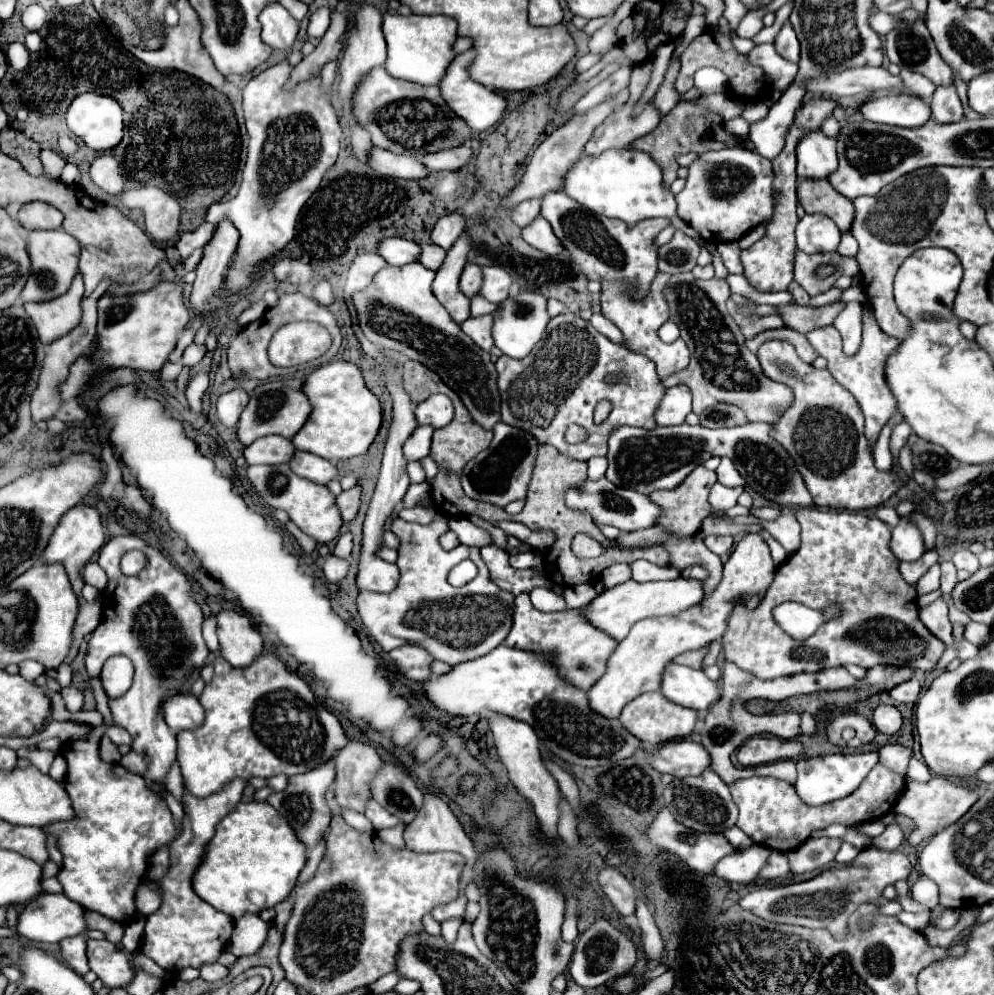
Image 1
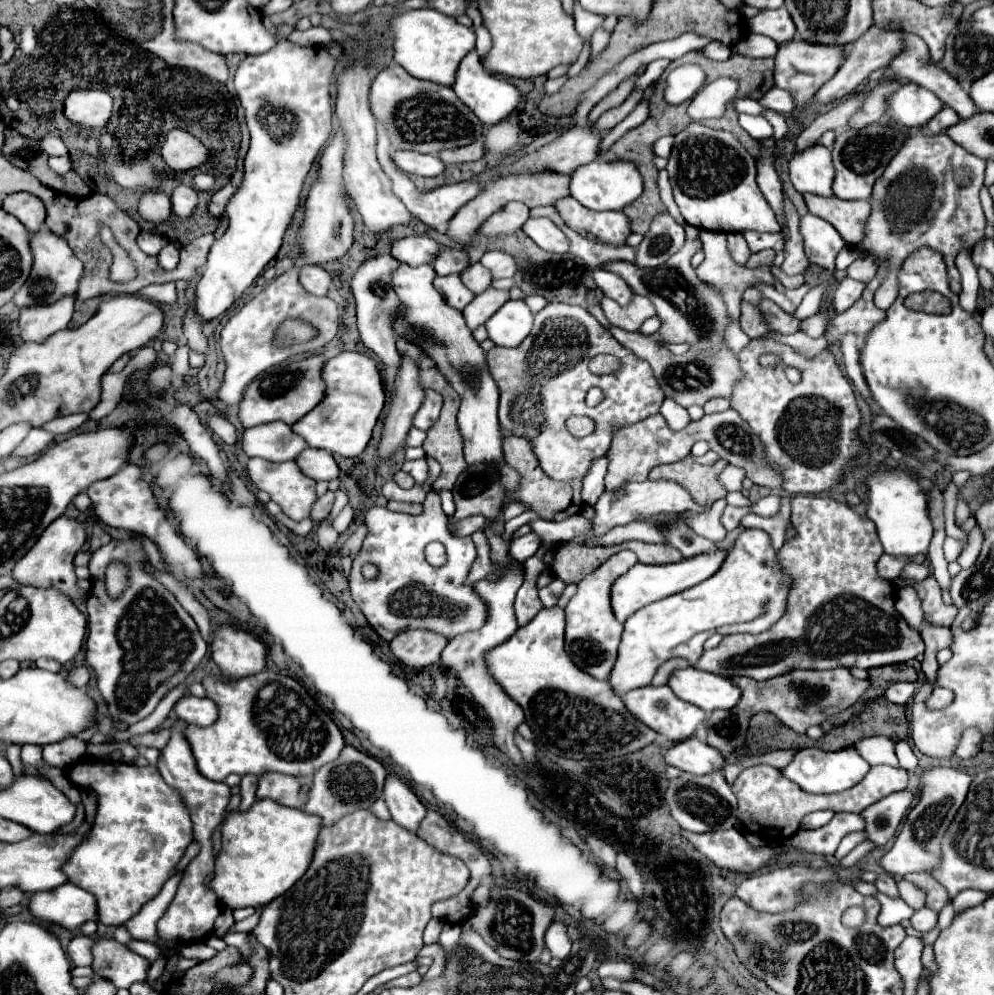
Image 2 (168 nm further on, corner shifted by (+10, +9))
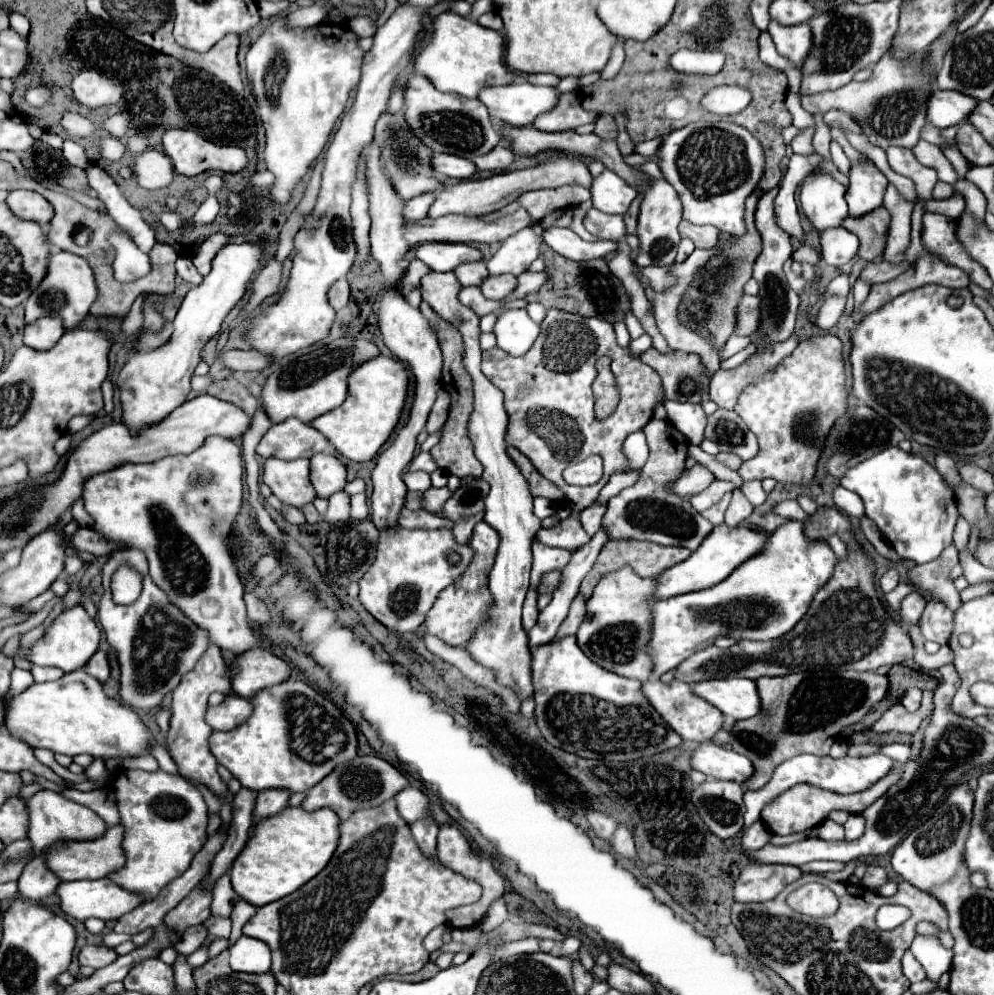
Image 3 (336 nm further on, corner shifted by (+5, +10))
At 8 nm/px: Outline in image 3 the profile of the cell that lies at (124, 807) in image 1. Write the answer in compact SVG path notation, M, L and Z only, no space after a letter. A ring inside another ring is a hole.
M122 771L118 781L116 803L122 815L120 823L126 829L122 847L128 861L118 873L112 873L110 879L128 891L144 895L148 901L154 899L164 885L180 877L206 843L208 807L202 793L180 775L166 771Z

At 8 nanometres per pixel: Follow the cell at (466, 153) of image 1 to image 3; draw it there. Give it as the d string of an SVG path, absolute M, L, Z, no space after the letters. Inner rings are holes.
M498 145L484 157L474 157L472 159L478 169L482 171L504 171L514 163L514 153L506 145Z

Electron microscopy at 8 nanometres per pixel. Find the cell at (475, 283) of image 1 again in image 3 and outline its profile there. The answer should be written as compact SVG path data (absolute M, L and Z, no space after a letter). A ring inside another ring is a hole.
M514 275L488 277L488 279L482 283L480 289L482 289L482 293L484 293L488 299L502 301L502 299L506 299L510 293L514 293L514 289L516 289L516 277L514 277Z

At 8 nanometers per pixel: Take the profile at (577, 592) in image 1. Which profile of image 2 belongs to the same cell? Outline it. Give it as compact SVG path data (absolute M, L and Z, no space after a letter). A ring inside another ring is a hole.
M561 606L541 608L527 626L515 630L513 638L485 652L489 676L493 676L505 694L523 708L525 722L537 734L539 742L547 746L549 752L575 760L615 758L651 744L657 734L637 718L631 722L631 714L621 698L611 692L609 684L581 672L571 662L563 648L563 630L565 610Z

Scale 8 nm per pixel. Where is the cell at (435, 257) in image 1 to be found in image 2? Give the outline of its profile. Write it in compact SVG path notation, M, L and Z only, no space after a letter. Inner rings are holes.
M443 248L441 254L437 254L437 258L433 258L431 266L433 270L437 270L439 276L447 276L447 274L461 274L465 270L465 266L469 266L469 260L465 262L465 250L457 250L457 248Z

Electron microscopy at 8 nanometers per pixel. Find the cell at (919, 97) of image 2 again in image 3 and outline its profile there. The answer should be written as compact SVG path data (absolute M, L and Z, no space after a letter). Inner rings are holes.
M936 89L928 101L928 121L940 129L954 127L966 123L976 107L978 107L978 99L970 95Z

